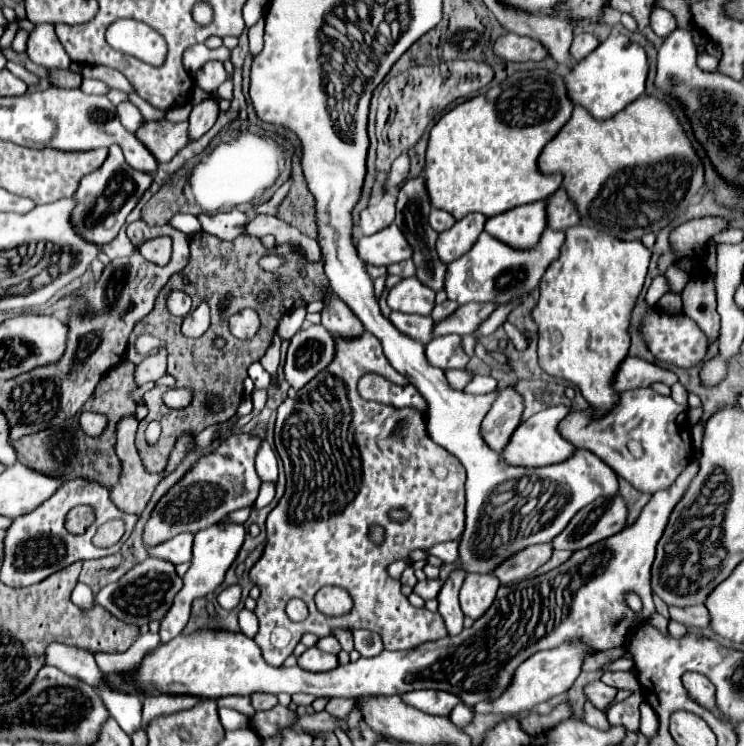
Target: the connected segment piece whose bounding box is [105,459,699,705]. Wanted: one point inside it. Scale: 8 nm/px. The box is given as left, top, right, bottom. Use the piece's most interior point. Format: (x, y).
(582, 600)

